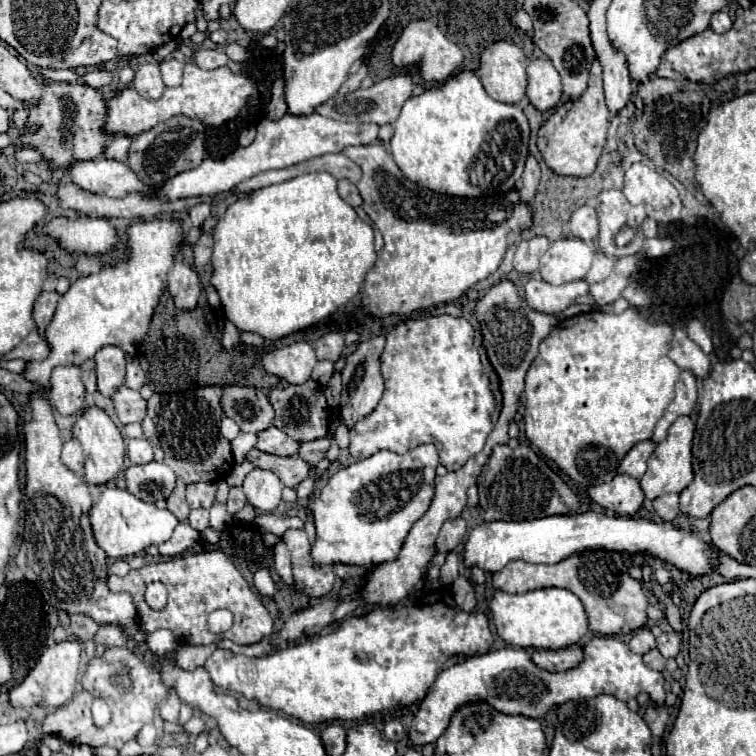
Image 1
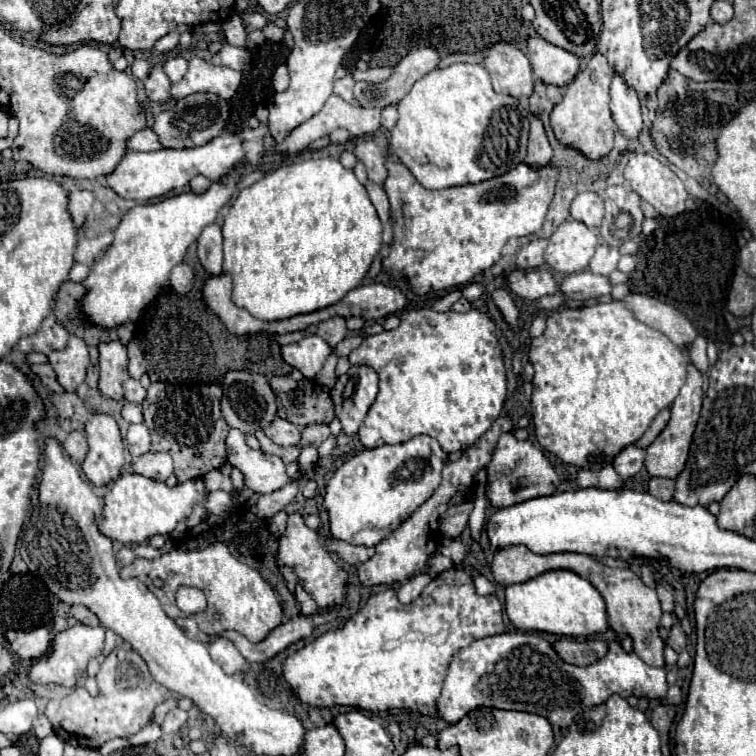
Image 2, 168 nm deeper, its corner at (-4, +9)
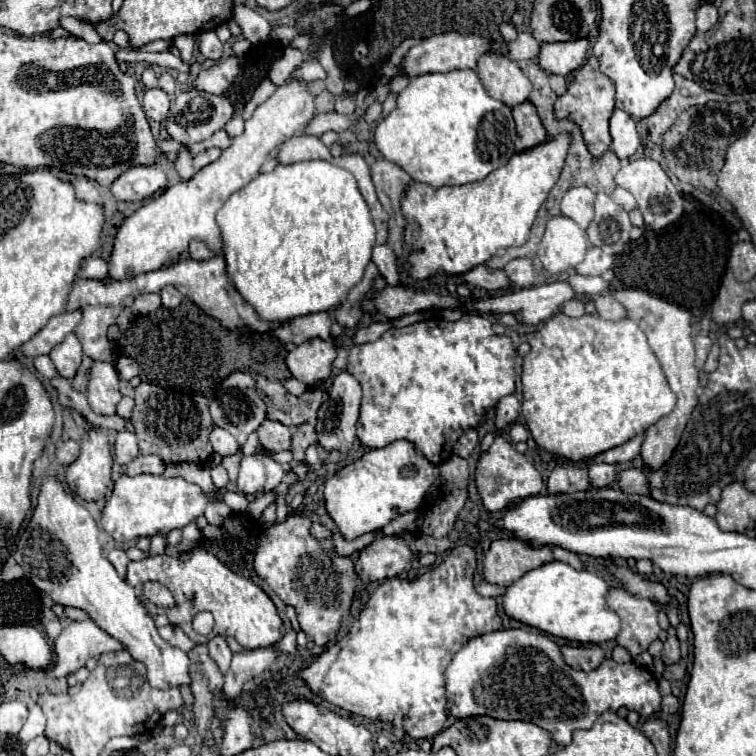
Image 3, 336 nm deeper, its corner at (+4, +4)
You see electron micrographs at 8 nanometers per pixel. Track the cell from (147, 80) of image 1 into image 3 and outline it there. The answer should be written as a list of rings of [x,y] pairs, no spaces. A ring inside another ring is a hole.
[[[155,88],[155,90],[147,90],[145,96],[143,96],[143,110],[145,114],[153,120],[153,122],[165,122],[167,116],[169,116],[169,104],[171,104],[171,98]]]

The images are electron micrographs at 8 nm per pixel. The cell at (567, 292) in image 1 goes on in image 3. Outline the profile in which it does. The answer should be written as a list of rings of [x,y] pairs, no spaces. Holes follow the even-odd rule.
[[[479,264],[463,274],[463,280],[473,286],[481,286],[487,290],[509,290],[511,282],[507,280],[503,270],[493,270],[485,264]]]

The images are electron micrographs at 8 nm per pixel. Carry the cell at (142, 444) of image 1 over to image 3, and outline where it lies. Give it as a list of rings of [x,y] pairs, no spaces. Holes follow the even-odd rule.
[[[119,432],[115,440],[115,460],[123,466],[129,464],[135,456],[139,456],[139,446],[137,446],[137,436],[133,432]]]

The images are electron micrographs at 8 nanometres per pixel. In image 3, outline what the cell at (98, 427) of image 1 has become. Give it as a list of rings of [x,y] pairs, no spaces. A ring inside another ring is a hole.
[[[91,428],[81,440],[79,458],[67,466],[65,480],[79,498],[95,502],[107,494],[111,484],[111,466],[113,458],[105,432],[101,428]]]

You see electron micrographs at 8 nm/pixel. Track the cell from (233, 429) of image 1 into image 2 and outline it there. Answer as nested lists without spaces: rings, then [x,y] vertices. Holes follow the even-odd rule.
[[[229,429],[227,461],[245,475],[245,487],[255,493],[273,493],[281,489],[289,477],[285,465],[275,455],[253,451],[245,445],[245,435],[239,429]]]

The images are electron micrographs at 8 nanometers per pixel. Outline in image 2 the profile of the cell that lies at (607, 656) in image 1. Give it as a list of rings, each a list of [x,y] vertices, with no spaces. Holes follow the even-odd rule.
[[[515,631],[479,639],[453,657],[445,677],[443,693],[437,699],[435,717],[445,723],[457,723],[475,707],[497,707],[543,715],[551,723],[567,727],[571,719],[583,711],[583,707],[599,705],[613,693],[661,701],[667,695],[667,687],[669,685],[665,681],[663,667],[651,667],[633,651],[623,651],[619,641],[611,641],[607,655],[593,665],[575,667],[561,661],[543,635]]]

